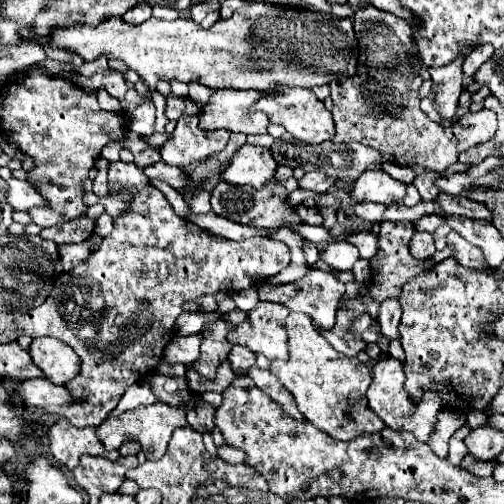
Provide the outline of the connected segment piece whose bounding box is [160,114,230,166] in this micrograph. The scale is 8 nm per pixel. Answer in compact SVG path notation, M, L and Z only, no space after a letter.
M198 114L184 116L176 124L172 136L160 146L162 162L170 166L190 166L206 160L212 152L224 150L228 144L228 130L202 132L198 128Z

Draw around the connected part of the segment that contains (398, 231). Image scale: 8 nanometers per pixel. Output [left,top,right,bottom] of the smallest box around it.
[366,220,434,304]

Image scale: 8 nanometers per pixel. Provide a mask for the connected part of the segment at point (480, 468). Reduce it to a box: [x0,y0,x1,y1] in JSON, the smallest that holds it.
[462,454,496,476]

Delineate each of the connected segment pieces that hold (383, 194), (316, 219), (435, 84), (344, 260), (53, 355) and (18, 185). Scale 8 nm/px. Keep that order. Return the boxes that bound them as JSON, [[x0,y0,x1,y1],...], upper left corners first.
[[350,172,406,204],[296,206,322,226],[428,56,464,118],[322,240,358,270],[30,338,80,384],[6,178,44,212]]

